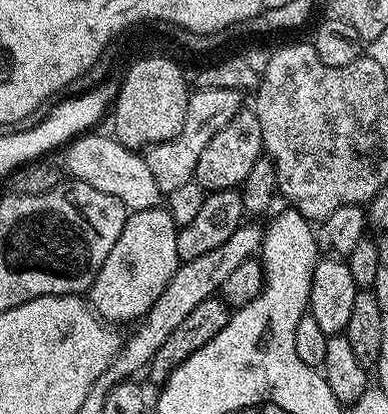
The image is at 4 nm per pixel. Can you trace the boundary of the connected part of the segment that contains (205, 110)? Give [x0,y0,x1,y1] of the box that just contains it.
[146,88,242,194]

